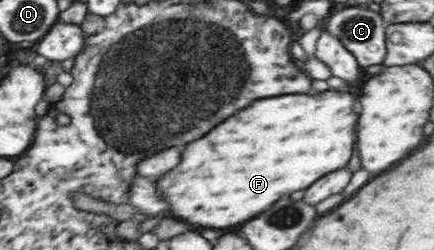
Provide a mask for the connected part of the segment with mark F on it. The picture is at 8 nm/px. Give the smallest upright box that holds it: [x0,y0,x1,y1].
[157,91,355,227]

